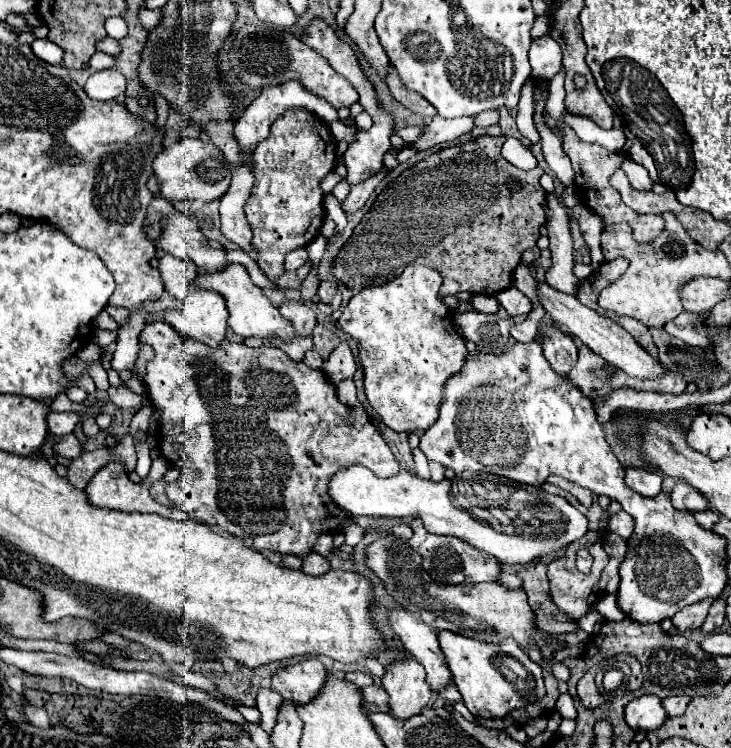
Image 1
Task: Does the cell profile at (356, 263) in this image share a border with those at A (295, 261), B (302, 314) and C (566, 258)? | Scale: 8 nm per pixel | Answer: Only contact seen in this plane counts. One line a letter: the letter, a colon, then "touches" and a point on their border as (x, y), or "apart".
A: apart
B: apart
C: touches (543, 209)

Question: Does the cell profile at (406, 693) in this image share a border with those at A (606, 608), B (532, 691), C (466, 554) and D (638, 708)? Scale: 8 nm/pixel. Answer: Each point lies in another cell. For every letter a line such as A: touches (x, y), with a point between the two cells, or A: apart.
A: apart
B: apart
C: apart
D: apart

